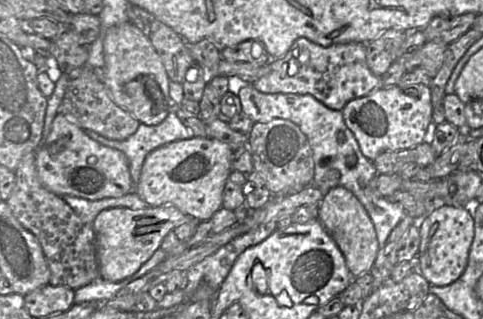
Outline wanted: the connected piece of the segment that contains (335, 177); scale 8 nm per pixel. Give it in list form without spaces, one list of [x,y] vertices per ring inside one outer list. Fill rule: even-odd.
[[[252,84],[239,89],[238,97],[242,113],[254,123],[266,123],[276,118],[290,120],[295,123],[307,137],[313,152],[314,179],[313,185],[325,196],[329,190],[341,186],[353,193],[364,206],[371,218],[380,248],[396,225],[407,215],[400,204],[390,202],[386,197],[376,196],[370,189],[370,181],[379,174],[369,159],[361,152],[357,139],[346,126],[342,111],[332,110],[311,95],[301,94],[266,94],[256,90]],[[354,153],[357,164],[353,168],[346,165],[346,157]]]

